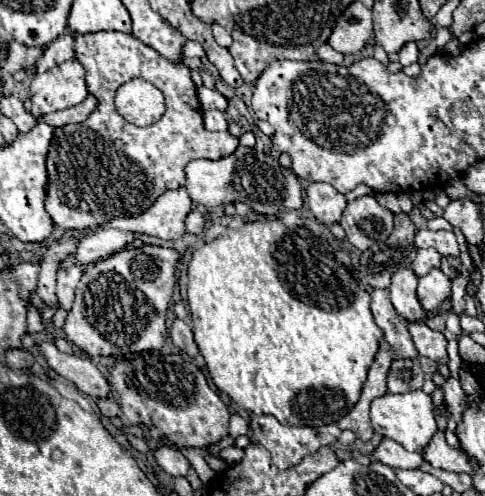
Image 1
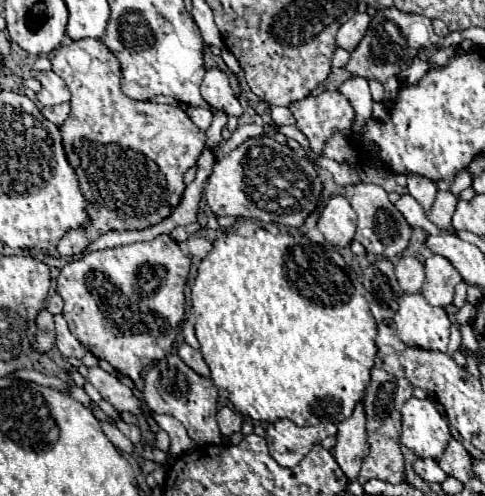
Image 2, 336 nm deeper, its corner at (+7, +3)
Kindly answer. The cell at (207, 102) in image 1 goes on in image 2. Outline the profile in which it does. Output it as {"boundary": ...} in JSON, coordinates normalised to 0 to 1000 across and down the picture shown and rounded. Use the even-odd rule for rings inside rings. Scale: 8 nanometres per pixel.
{"boundary":[[[390,216],[386,232],[394,236],[394,244],[414,260],[414,264],[427,264],[427,256],[435,252],[439,244],[439,228],[435,224],[423,224],[414,216]]]}

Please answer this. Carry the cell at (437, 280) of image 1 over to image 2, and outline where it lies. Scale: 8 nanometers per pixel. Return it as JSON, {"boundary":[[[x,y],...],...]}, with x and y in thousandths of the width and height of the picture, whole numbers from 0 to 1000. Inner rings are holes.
{"boundary":[[[889,514],[876,526],[876,575],[868,595],[893,619],[922,619],[934,607],[938,575],[951,567],[946,546],[909,514]]]}

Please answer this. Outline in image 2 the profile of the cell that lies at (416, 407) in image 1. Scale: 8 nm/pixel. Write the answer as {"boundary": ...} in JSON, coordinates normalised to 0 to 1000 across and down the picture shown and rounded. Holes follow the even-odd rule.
{"boundary":[[[847,800],[831,825],[827,893],[868,925],[905,925],[934,885],[922,849],[885,804]]]}

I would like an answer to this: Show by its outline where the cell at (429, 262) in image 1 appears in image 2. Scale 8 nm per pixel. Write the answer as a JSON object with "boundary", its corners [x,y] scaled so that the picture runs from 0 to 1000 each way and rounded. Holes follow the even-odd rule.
{"boundary":[[[827,518],[814,534],[814,554],[823,567],[823,579],[831,591],[864,591],[876,567],[876,546],[872,530],[860,526],[856,518]]]}

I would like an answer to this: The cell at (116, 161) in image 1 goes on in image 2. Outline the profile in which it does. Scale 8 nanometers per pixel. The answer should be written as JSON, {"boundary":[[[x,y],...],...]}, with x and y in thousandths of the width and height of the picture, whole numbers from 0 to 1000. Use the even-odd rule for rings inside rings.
{"boundary":[[[208,79],[151,83],[101,107],[101,119],[109,143],[138,167],[146,183],[146,228],[134,244],[134,256],[126,256],[126,272],[138,321],[159,349],[167,389],[184,405],[188,433],[188,454],[179,462],[138,466],[126,490],[118,494],[118,510],[126,518],[159,518],[196,478],[221,466],[303,462],[344,442],[377,397],[377,353],[390,337],[406,329],[423,296],[423,268],[410,256],[398,256],[390,232],[373,224],[365,212],[328,212],[262,196],[249,183],[249,131]]]}

